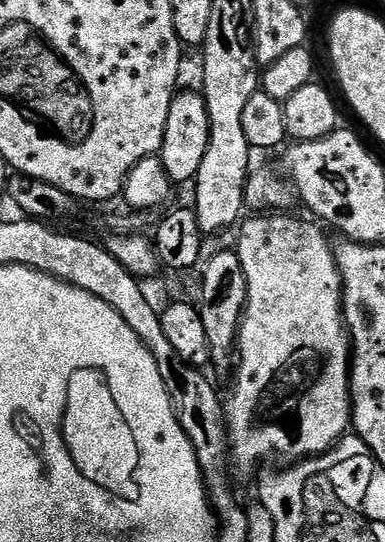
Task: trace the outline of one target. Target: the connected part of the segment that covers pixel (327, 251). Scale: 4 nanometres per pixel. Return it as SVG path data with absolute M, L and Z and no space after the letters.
M253 214L253 217L249 221L246 219L244 223L240 225L241 232L236 237L236 247L235 251L237 256L241 260L241 265L243 266L243 274L247 278L247 298L245 299L245 310L243 313L244 319L241 321L241 327L237 333L237 342L235 345L236 351L239 355L235 360L235 369L237 368L237 373L234 374L233 389L230 390L229 396L227 392L227 399L224 401L225 406L225 422L229 426L229 446L231 449L231 460L234 465L242 464L243 467L249 468L252 464L261 464L264 460L269 460L272 456L278 456L279 459L285 460L281 462L300 462L311 456L319 456L323 452L329 451L342 436L346 435L351 428L351 417L353 414L353 398L349 395L349 365L351 363L351 341L349 339L349 333L345 326L345 317L341 311L341 272L337 268L337 258L335 255L334 245L331 243L329 245L329 240L320 232L322 229L318 227L316 223L308 224L305 220L296 220L295 217L289 216L293 214Z

